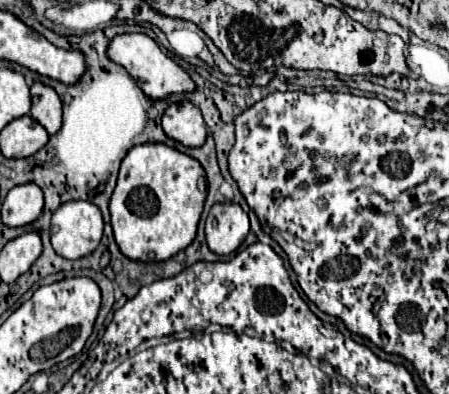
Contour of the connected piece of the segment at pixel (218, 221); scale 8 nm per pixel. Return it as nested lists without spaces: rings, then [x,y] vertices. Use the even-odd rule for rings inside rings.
[[[215,204],[205,222],[207,244],[211,252],[225,256],[235,252],[249,234],[249,218],[239,204]]]

